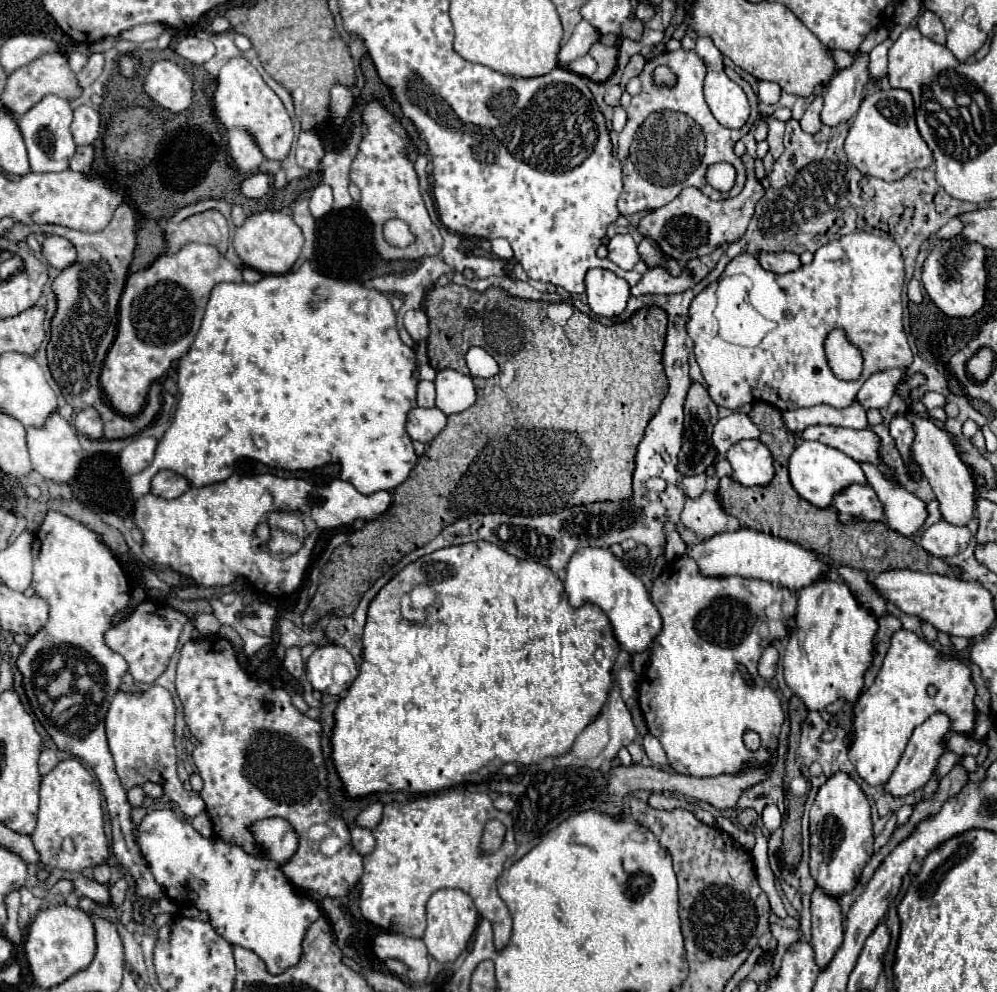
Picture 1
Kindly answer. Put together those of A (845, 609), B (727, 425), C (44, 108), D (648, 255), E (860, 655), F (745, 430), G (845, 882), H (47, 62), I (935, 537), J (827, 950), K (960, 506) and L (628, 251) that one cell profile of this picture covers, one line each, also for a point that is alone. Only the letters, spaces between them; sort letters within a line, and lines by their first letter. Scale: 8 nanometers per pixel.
A E
B F
C
D
G
H
I
J
K
L

